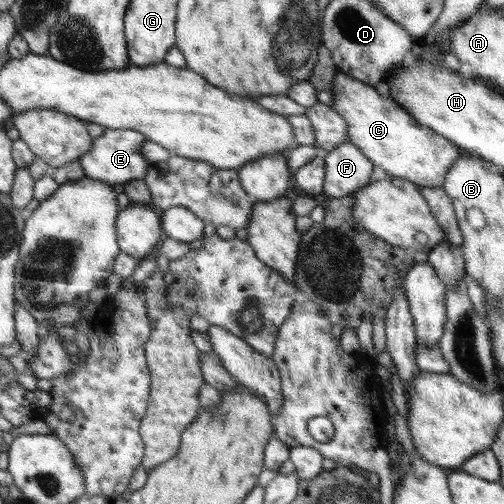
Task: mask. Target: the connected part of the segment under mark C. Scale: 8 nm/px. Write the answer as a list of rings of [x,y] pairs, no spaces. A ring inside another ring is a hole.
[[[340,70],[334,75],[330,91],[334,98],[330,105],[346,120],[348,142],[354,144],[372,162],[373,166],[378,166],[390,175],[408,180],[421,187],[442,188],[446,172],[459,158],[459,150],[453,148],[448,139],[444,139],[432,128],[418,123],[408,111],[404,111],[400,104],[396,103],[396,99],[389,92],[364,84]]]

